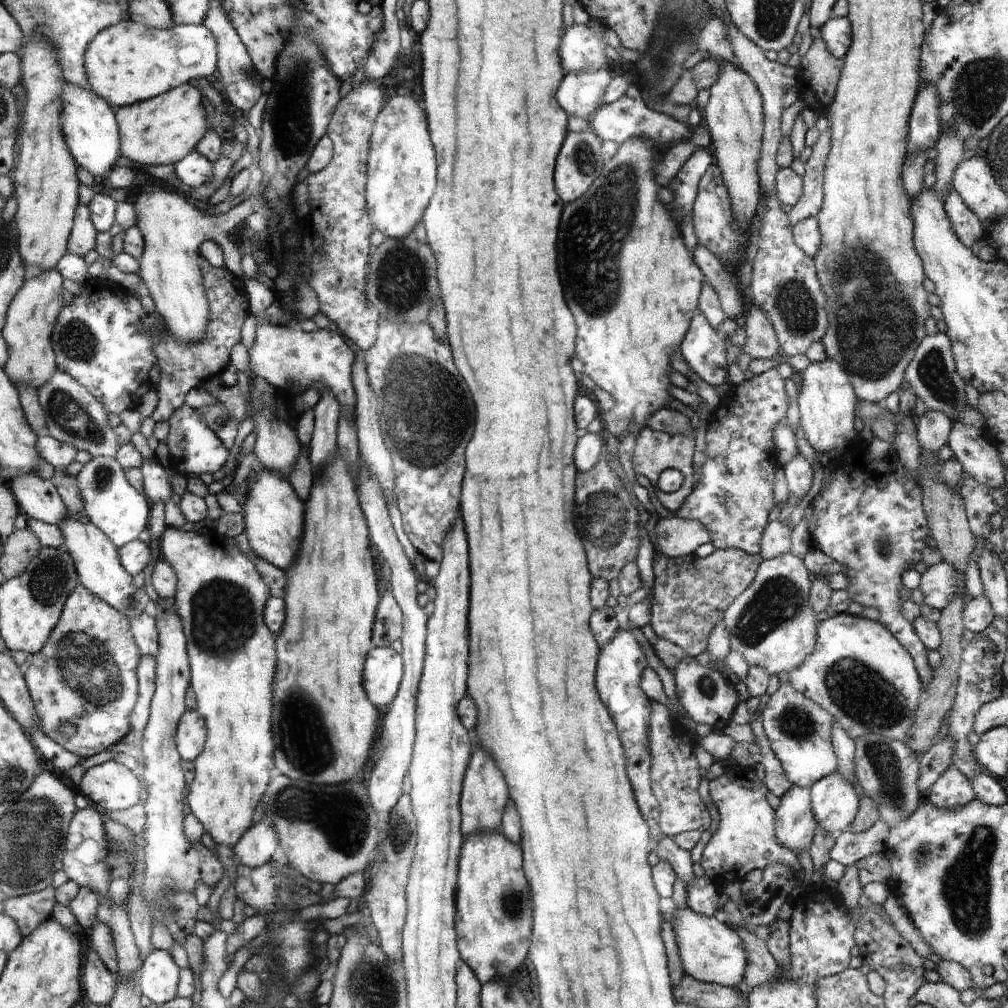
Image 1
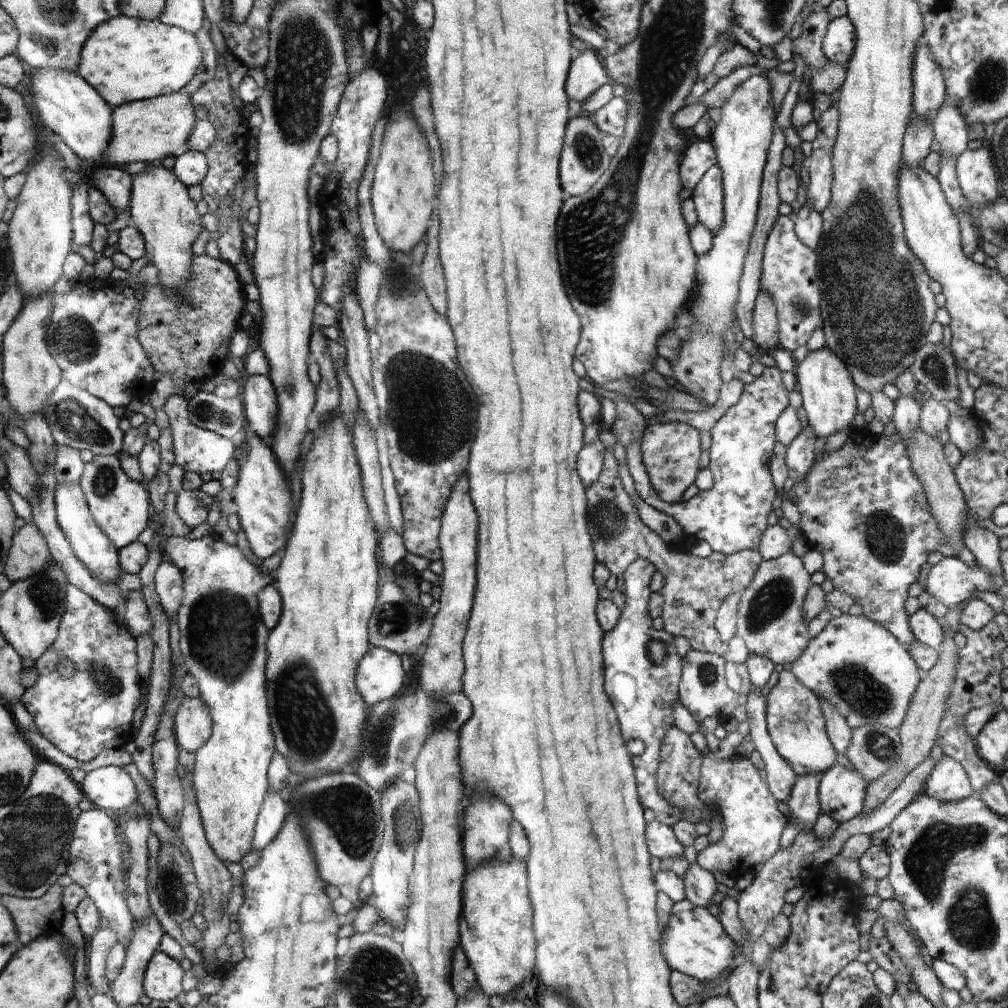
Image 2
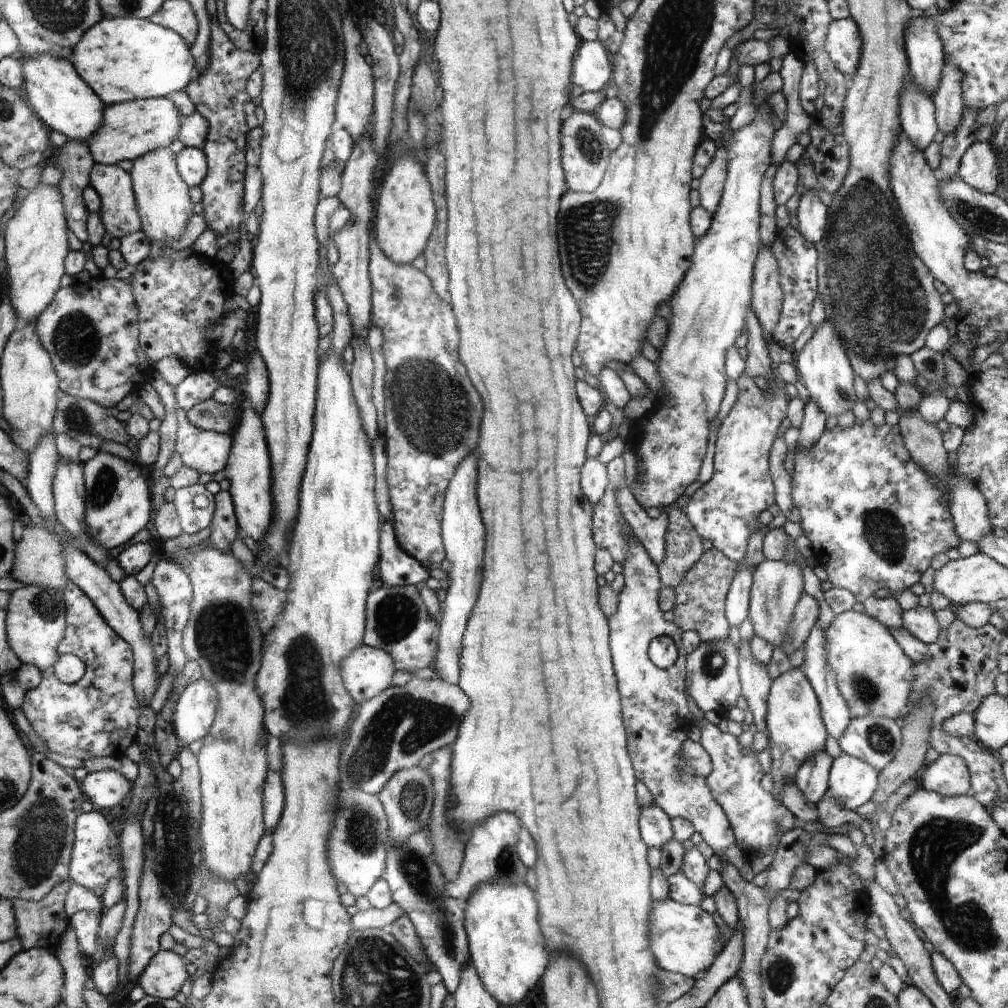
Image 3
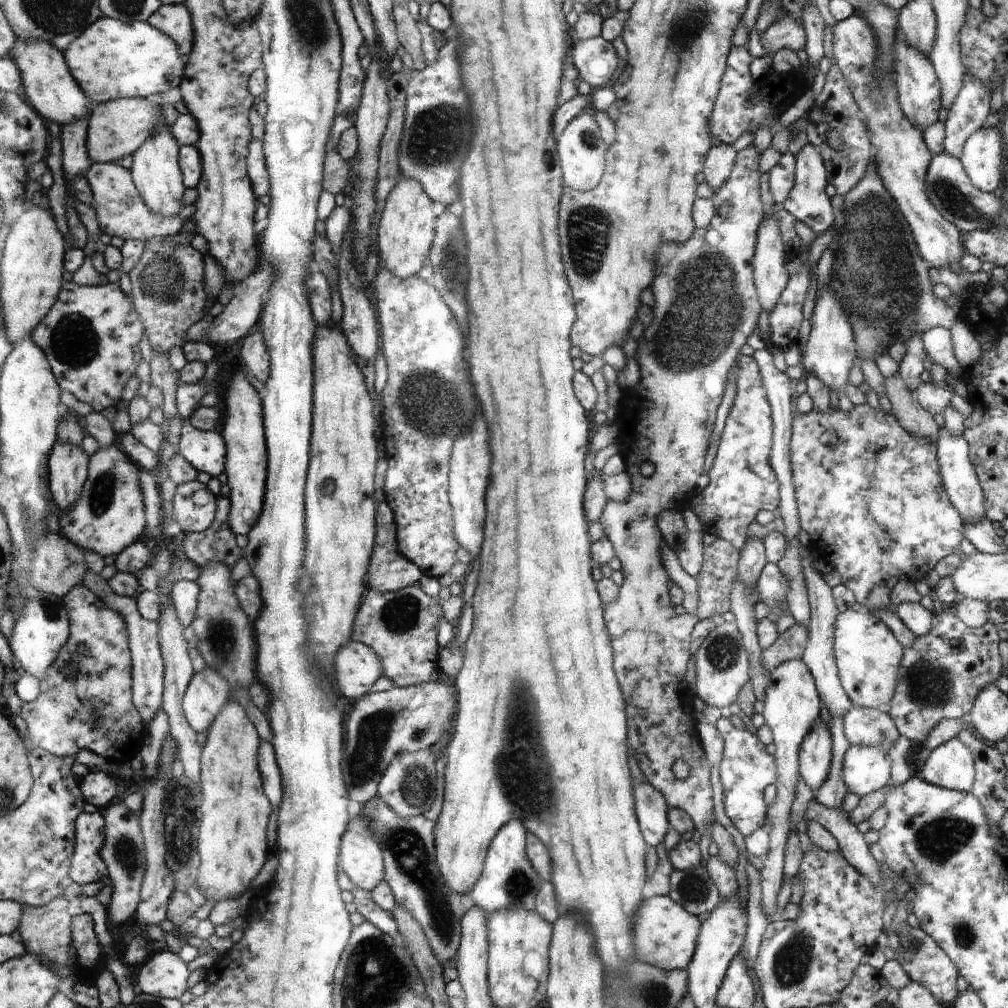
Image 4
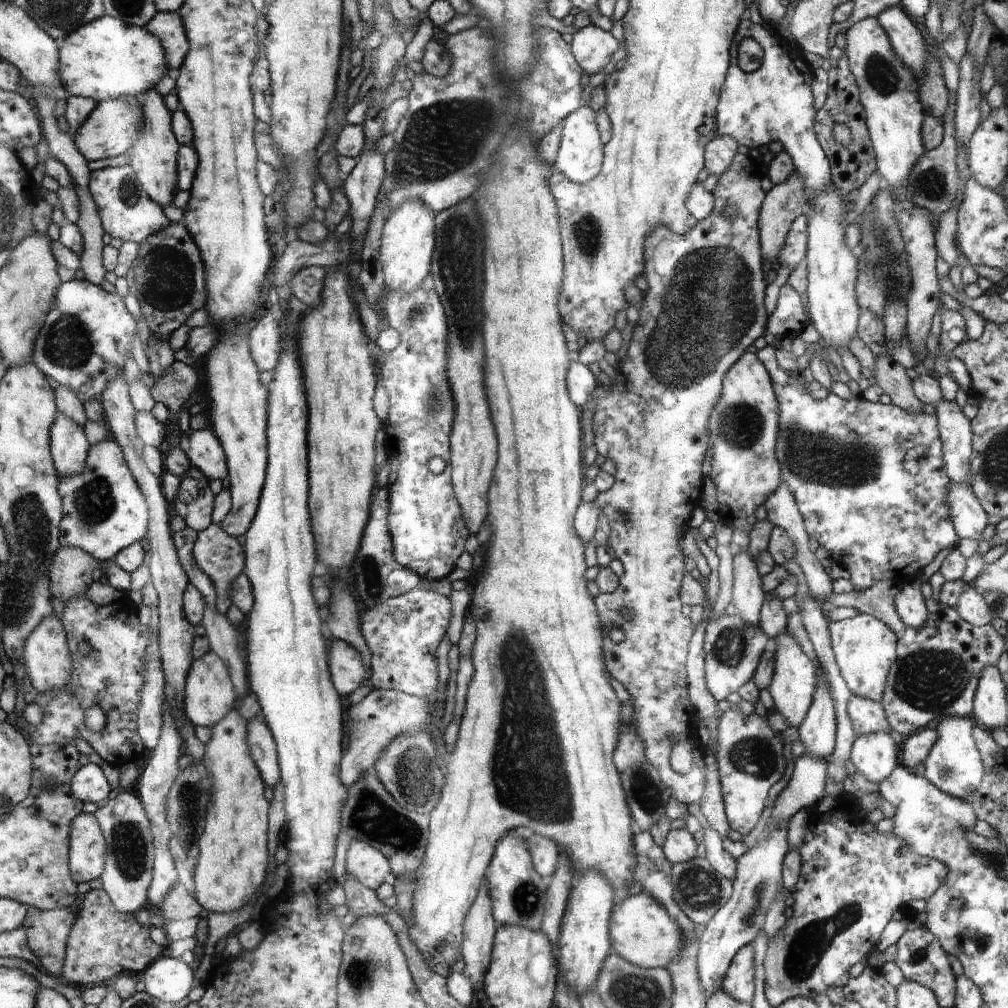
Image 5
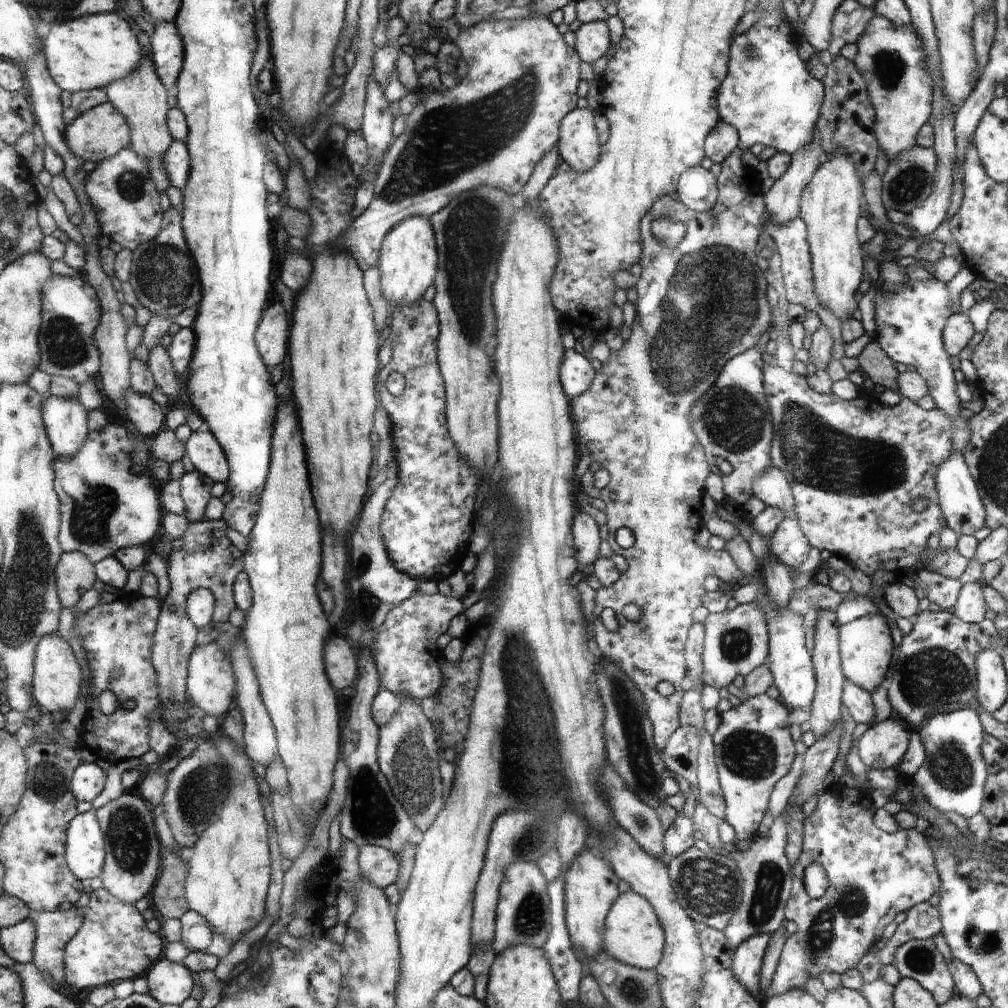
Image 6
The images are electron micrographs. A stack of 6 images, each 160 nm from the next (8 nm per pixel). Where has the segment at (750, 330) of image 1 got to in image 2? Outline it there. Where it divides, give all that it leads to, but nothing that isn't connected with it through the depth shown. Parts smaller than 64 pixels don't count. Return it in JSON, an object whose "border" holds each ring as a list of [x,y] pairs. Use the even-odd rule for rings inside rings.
{"border":[[[762,288],[755,299],[752,329],[752,340],[763,353],[773,353],[779,346],[776,308],[770,294]]]}

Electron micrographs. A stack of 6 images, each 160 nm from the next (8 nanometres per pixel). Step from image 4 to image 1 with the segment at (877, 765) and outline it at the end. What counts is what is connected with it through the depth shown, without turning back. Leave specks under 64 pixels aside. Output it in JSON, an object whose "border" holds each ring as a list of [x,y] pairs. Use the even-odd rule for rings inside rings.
{"border":[[[833,772],[809,789],[818,827],[836,835],[849,830],[860,798],[854,784],[839,772]]]}

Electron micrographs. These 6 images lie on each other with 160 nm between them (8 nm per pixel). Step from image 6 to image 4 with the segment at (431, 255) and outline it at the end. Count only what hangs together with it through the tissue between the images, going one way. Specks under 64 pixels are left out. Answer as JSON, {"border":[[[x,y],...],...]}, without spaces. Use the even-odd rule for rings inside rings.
{"border":[[[401,179],[388,194],[386,204],[380,210],[374,244],[379,261],[384,262],[394,276],[409,279],[424,266],[424,260],[431,252],[430,246],[433,246],[432,240],[435,240],[436,214],[432,206],[432,198],[416,180]]]}

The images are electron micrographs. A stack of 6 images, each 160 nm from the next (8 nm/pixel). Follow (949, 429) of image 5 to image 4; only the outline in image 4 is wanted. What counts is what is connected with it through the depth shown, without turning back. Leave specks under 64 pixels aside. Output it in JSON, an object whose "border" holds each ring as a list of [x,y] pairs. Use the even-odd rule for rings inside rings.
{"border":[[[942,427],[936,446],[942,485],[946,490],[950,503],[954,506],[954,510],[958,512],[963,524],[974,524],[974,520],[978,520],[986,512],[984,492],[982,492],[980,482],[976,477],[974,466],[970,463],[968,444],[966,444],[963,436],[952,436],[948,430]]]}

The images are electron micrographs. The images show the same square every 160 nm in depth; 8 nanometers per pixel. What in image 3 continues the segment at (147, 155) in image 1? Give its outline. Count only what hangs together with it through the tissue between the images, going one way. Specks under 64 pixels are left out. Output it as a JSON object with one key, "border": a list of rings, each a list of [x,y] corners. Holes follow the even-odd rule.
{"border":[[[150,98],[114,104],[105,108],[101,130],[88,143],[95,163],[117,165],[124,160],[133,162],[144,155],[168,148],[181,134],[184,119],[172,100]]]}

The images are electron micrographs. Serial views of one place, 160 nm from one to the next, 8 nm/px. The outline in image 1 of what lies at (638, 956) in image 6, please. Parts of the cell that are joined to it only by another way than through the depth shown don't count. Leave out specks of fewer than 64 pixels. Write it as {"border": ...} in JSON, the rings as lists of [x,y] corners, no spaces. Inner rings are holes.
{"border":[[[688,905],[677,906],[672,911],[671,922],[678,956],[686,975],[725,987],[736,987],[744,980],[748,962],[744,944],[734,928],[724,923],[719,916],[709,917],[694,912]]]}

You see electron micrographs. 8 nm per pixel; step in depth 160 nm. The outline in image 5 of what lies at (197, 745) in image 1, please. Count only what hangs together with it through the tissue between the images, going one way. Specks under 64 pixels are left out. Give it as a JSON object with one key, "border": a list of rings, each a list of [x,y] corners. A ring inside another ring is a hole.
{"border":[[[209,651],[202,658],[193,660],[190,671],[186,676],[182,703],[185,708],[185,716],[194,726],[213,727],[221,723],[233,711],[236,699],[234,686],[223,657]]]}

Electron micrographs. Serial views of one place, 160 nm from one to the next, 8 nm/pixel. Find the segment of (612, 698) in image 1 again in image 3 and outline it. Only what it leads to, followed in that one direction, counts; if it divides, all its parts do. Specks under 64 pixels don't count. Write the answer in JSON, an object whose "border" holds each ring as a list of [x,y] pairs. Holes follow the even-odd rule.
{"border":[[[628,525],[629,546],[624,569],[624,589],[618,595],[620,602],[616,614],[610,618],[609,648],[614,660],[614,676],[622,698],[624,728],[628,738],[628,754],[636,770],[636,778],[652,794],[654,804],[664,809],[670,818],[688,820],[695,832],[712,848],[714,855],[728,860],[738,868],[742,878],[751,882],[754,878],[749,858],[740,851],[732,826],[724,810],[714,801],[712,790],[702,776],[696,776],[688,760],[682,756],[682,742],[688,739],[693,726],[688,718],[686,698],[686,652],[682,647],[683,631],[674,622],[664,620],[658,604],[662,588],[657,565],[650,559],[644,546],[637,541],[634,530]],[[668,636],[678,648],[678,659],[668,670],[657,668],[648,657],[650,642],[656,637]]]}

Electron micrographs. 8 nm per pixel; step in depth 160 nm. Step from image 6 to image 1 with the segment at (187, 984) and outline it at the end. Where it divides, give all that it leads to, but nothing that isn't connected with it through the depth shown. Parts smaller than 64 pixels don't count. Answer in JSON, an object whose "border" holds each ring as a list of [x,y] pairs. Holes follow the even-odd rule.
{"border":[[[153,948],[141,964],[138,979],[141,994],[157,1005],[176,996],[180,968],[168,951]]]}

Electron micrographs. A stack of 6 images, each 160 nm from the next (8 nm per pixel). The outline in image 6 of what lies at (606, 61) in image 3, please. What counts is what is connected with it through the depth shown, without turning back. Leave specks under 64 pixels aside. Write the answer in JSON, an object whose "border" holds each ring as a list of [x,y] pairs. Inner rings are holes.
{"border":[[[606,21],[582,24],[576,32],[576,44],[574,45],[581,63],[592,65],[592,62],[596,62],[600,56],[607,56],[611,39]]]}

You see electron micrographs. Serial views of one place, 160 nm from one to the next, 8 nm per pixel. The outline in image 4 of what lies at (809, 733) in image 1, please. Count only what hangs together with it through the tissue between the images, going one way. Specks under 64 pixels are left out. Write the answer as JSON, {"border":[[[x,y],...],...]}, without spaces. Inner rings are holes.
{"border":[[[790,660],[780,664],[775,670],[770,672],[770,680],[765,690],[764,720],[766,725],[772,730],[774,735],[774,745],[776,752],[773,755],[776,764],[776,779],[773,782],[777,789],[776,799],[770,806],[769,816],[771,831],[769,833],[770,850],[763,857],[764,868],[759,871],[762,886],[762,906],[764,912],[768,914],[770,920],[774,920],[776,914],[776,898],[783,884],[783,867],[785,860],[785,848],[789,842],[792,824],[790,822],[791,808],[795,798],[796,786],[798,782],[800,746],[804,738],[808,736],[816,727],[816,718],[820,716],[820,698],[814,686],[813,674],[802,660]]]}

